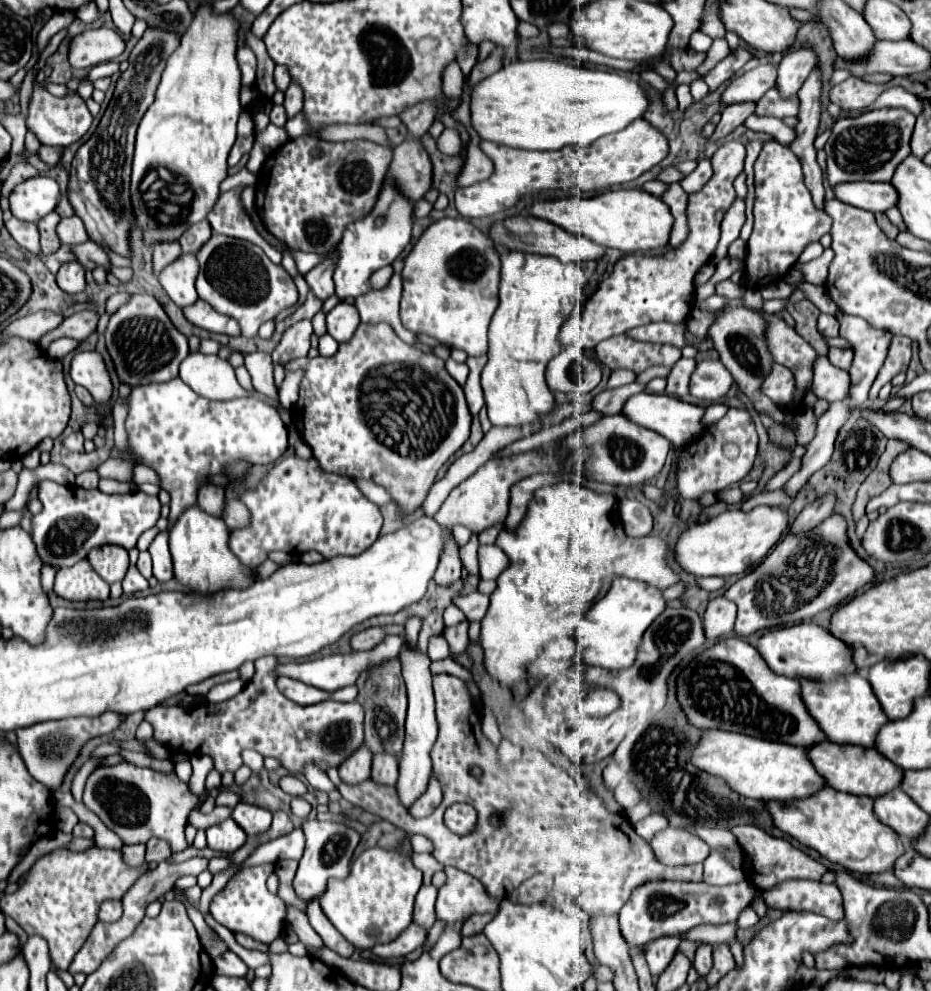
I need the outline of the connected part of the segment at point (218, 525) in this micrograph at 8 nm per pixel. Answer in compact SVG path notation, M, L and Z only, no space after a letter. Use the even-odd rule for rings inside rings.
M199 505L187 507L169 529L169 547L173 555L175 577L183 585L189 585L193 591L207 593L215 593L229 587L245 589L247 585L251 585L253 569L239 563L239 559L229 551L227 539L229 539L227 525L219 517L207 515Z

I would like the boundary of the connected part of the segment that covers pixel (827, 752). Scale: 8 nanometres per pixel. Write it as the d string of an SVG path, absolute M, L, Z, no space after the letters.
M825 741L821 745L815 745L809 751L809 757L815 763L817 773L823 775L833 789L843 793L853 793L853 795L865 795L871 799L877 799L879 795L887 795L887 791L893 791L895 787L899 787L899 779L903 777L903 769L895 767L895 763L891 763L877 749Z

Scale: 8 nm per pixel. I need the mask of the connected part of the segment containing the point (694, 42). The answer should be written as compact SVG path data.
M695 31L693 35L691 35L691 41L689 41L689 47L693 49L693 51L707 51L709 47L711 47L711 37L705 37L701 31Z

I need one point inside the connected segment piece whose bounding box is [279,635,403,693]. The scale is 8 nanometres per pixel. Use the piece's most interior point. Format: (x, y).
(331, 673)

